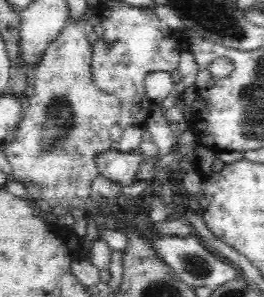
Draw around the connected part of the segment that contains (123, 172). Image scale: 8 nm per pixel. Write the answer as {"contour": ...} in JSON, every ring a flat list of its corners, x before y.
{"contour":[[117,150,99,156,99,173,121,186,131,185,144,157,141,154,123,154]]}

